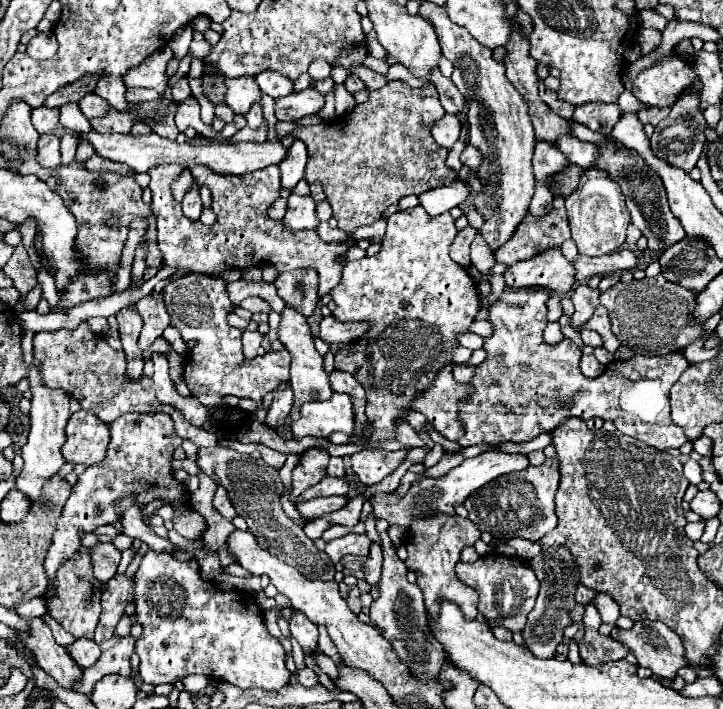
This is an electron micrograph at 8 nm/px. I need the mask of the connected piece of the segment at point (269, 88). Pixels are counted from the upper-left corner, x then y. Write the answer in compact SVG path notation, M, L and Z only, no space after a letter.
M264 71L264 73L258 73L256 77L256 83L258 87L262 89L262 93L270 95L272 99L276 97L282 97L282 95L288 95L294 91L294 81L276 73L276 71Z

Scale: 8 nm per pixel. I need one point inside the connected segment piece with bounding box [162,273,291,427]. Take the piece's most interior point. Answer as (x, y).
(198, 304)

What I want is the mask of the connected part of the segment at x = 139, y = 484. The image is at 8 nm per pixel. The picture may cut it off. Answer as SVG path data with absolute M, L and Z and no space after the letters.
M126 413L120 415L114 423L110 423L110 445L106 459L90 465L80 477L78 483L72 489L70 499L64 505L64 511L58 519L56 533L52 535L52 545L48 549L44 569L46 577L52 583L56 577L56 571L60 565L64 565L78 549L80 549L80 539L86 533L92 533L96 527L114 523L120 519L120 515L114 511L114 501L134 493L138 497L140 505L146 505L154 499L164 499L176 505L176 515L174 515L174 529L188 539L200 537L204 529L204 519L196 511L188 511L188 491L184 489L182 483L174 479L174 473L170 469L172 463L172 453L176 447L182 445L182 439L176 435L174 421L168 413Z

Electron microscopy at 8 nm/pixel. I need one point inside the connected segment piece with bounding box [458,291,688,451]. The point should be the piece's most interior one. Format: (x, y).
(525, 387)

